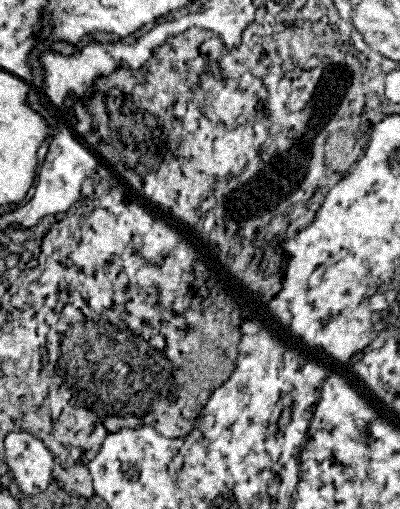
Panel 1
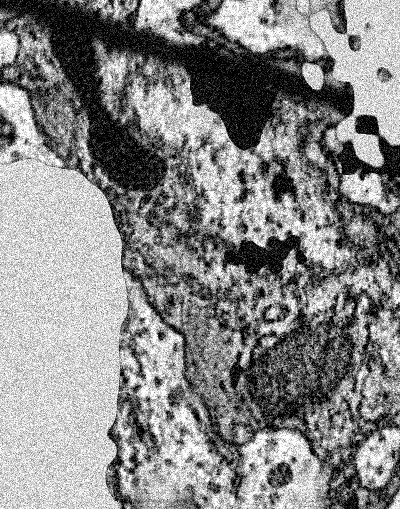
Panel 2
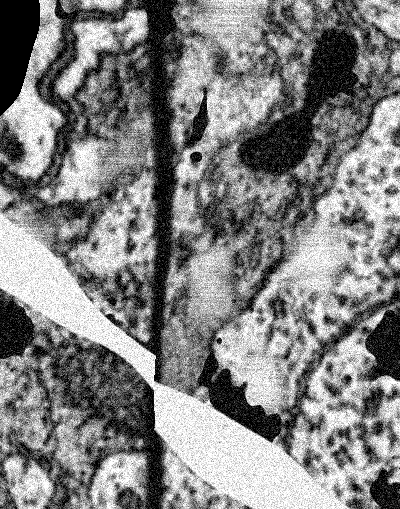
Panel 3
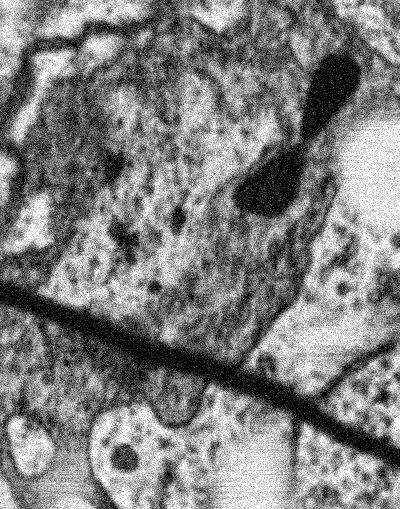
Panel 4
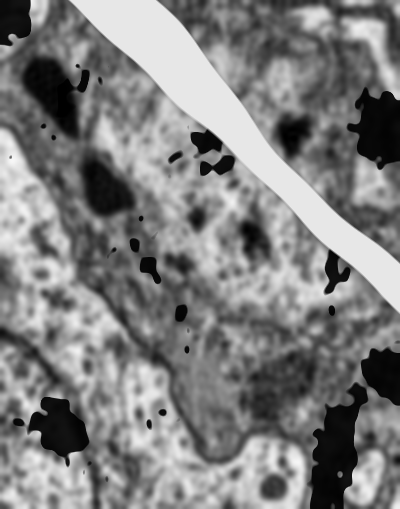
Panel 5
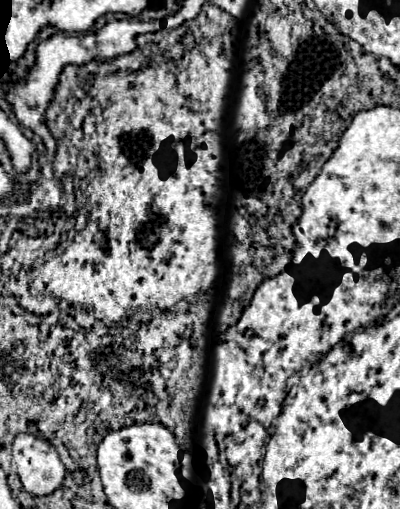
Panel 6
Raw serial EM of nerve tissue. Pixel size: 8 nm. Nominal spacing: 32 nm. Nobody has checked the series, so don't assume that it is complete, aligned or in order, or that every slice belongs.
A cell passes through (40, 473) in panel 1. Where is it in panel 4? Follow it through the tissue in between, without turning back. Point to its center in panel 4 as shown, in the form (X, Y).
(32, 450)

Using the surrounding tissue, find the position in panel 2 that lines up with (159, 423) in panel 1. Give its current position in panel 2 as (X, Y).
(252, 430)

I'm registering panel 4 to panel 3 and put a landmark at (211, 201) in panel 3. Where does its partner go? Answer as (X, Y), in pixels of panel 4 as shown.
(209, 245)

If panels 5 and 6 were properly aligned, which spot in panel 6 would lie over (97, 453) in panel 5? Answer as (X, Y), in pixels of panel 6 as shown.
(261, 430)

